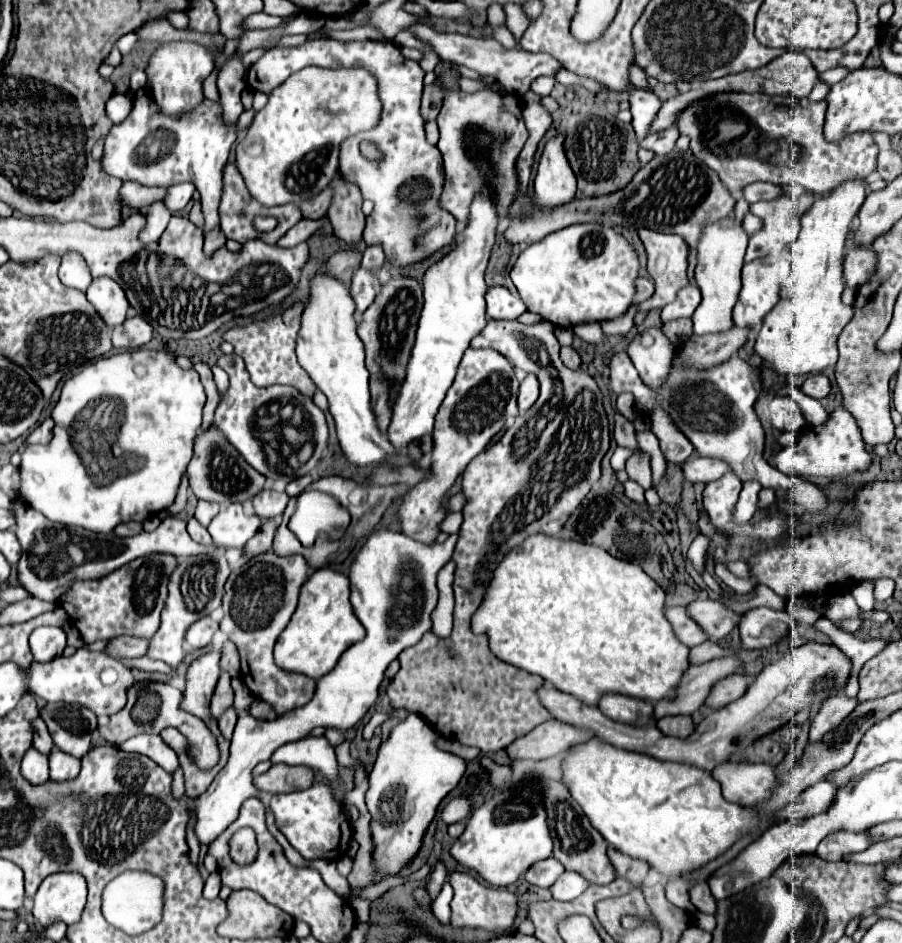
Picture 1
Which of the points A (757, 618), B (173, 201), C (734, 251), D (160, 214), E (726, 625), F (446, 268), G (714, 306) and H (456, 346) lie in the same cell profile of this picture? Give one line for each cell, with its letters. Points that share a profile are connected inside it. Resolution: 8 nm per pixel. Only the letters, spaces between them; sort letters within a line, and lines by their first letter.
A
B
C G
D
E
F H

